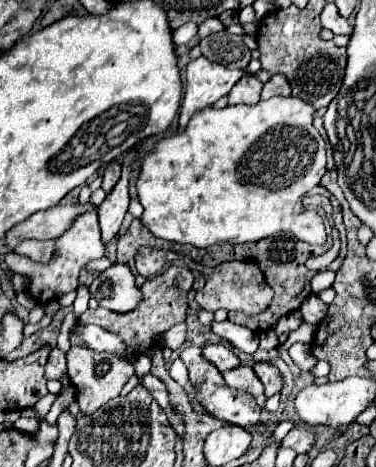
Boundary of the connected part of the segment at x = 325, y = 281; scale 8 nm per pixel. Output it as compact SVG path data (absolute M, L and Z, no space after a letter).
M320 271L320 273L316 273L316 277L312 279L312 293L316 295L318 291L322 291L326 287L332 287L334 275L336 275L334 271Z

